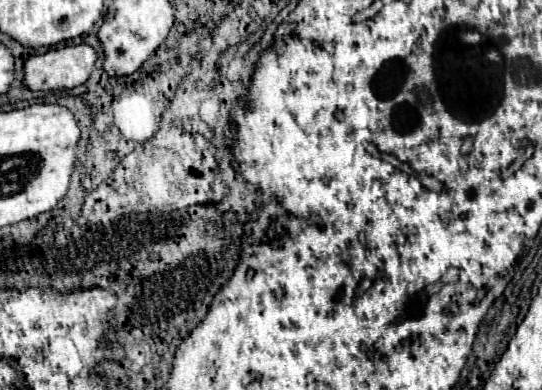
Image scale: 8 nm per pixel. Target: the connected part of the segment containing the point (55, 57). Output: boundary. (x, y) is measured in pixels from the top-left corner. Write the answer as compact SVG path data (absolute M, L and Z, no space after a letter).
M79 44L79 46L65 46L65 48L57 48L57 50L49 50L45 54L37 54L31 56L25 62L23 68L23 86L27 90L39 92L39 90L67 90L67 88L77 88L81 84L87 82L93 64L97 60L97 54L91 46L87 44Z

